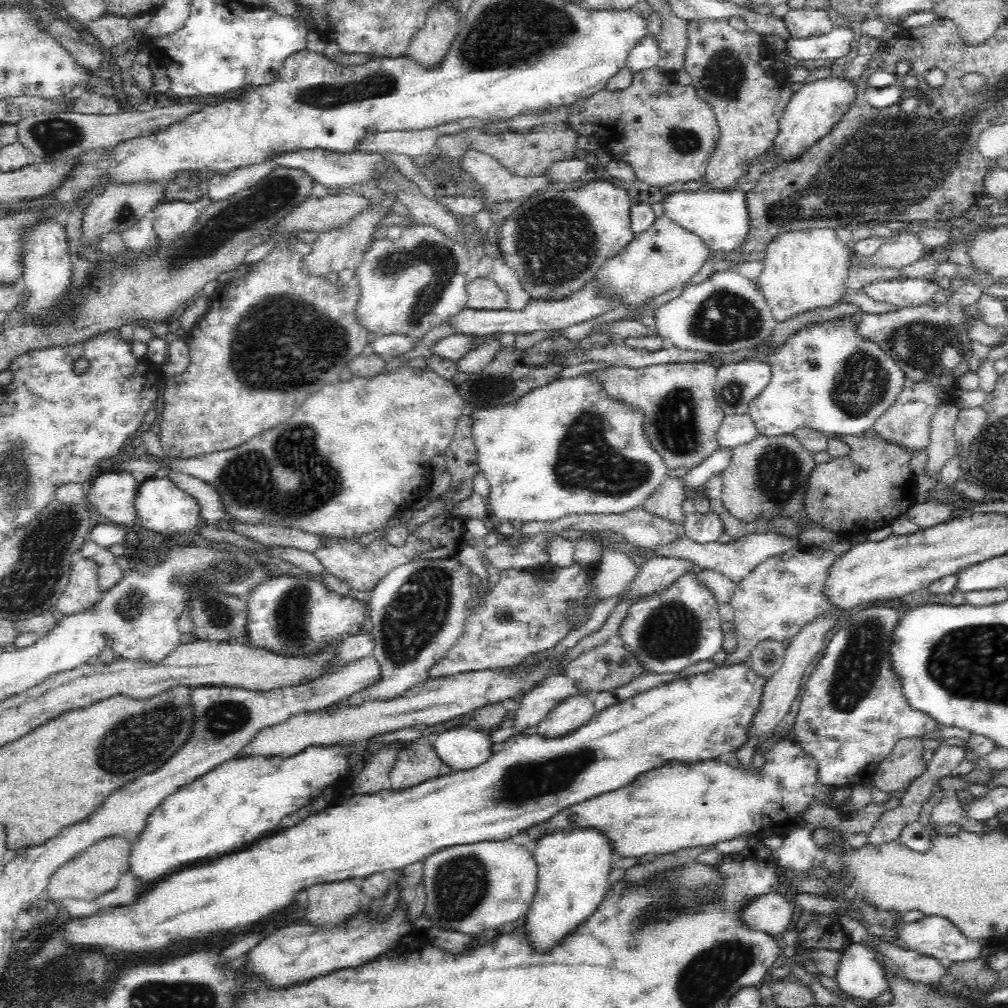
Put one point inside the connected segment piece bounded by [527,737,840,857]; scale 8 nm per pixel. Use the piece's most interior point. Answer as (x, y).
(678, 806)

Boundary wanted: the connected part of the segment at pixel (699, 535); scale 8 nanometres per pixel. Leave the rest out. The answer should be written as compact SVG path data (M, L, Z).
M711 507L707 514L697 511L685 514L682 523L685 536L700 544L716 542L720 535L725 532L724 521Z

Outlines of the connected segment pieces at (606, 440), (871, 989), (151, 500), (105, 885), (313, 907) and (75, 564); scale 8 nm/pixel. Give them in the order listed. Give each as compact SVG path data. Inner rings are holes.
M594 373L560 378L531 391L518 402L470 414L477 463L491 485L488 506L498 521L552 522L568 515L620 514L643 506L669 469L647 437L644 411L610 396Z
M847 941L838 949L836 982L849 996L870 1000L887 991L884 973L868 947Z
M169 476L148 479L141 483L136 494L135 507L139 524L158 532L160 536L170 536L174 532L194 532L203 522L201 508L195 496L180 488Z
M126 835L104 837L84 848L80 854L65 862L49 877L44 890L49 900L55 904L61 904L66 898L88 901L94 900L104 892L110 892L116 886L116 880L127 872L128 850L130 850L130 836Z
M346 879L340 882L316 884L307 888L309 905L306 919L312 924L340 924L352 912L360 910L361 885L358 880Z
M77 552L72 558L72 570L68 585L55 605L64 615L88 609L101 593L97 587L99 566L93 558Z

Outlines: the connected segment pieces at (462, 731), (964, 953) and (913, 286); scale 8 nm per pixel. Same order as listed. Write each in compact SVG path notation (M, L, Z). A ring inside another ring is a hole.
M474 724L450 728L436 737L435 751L452 770L464 770L482 764L488 760L493 745L489 731L481 730Z
M928 915L918 921L906 923L901 930L892 934L891 938L906 949L916 950L946 963L976 958L981 944L981 939L968 938L947 916L936 915Z
M900 276L890 280L874 280L864 284L858 292L864 292L876 302L888 302L899 307L921 306L936 297L936 284L917 278Z

